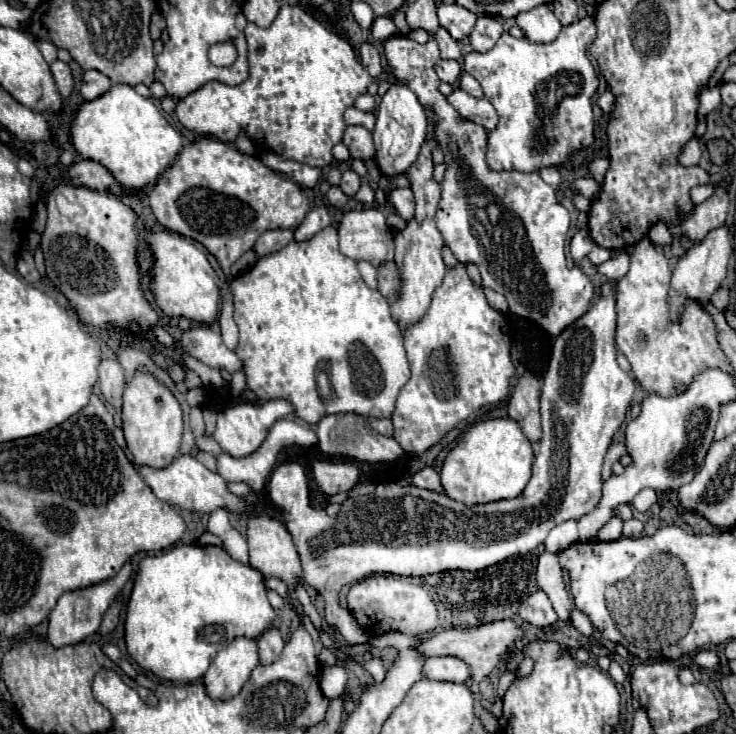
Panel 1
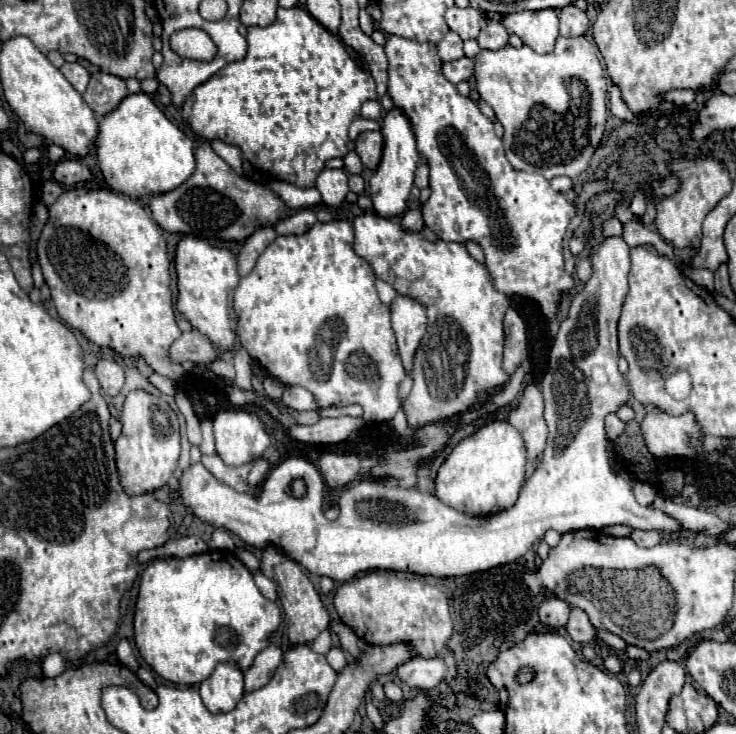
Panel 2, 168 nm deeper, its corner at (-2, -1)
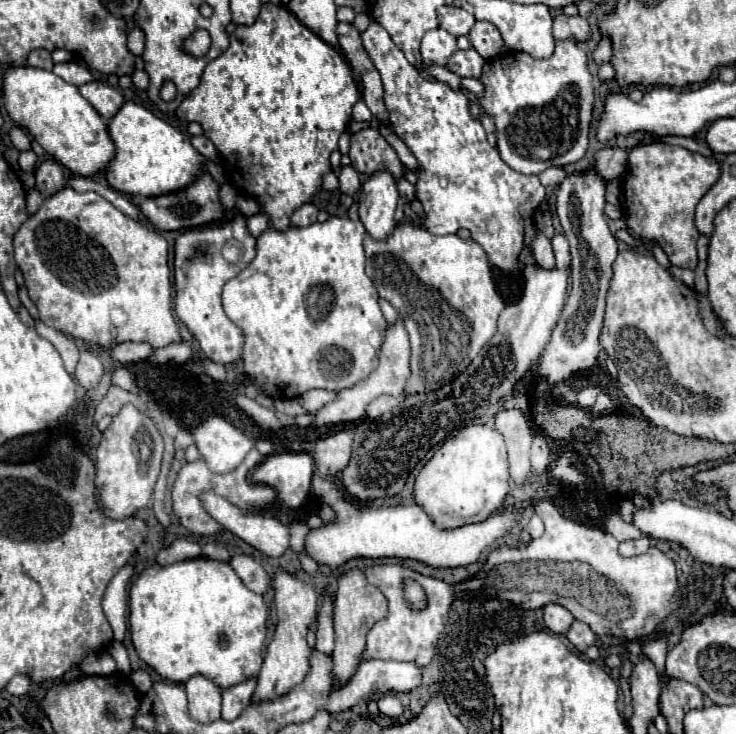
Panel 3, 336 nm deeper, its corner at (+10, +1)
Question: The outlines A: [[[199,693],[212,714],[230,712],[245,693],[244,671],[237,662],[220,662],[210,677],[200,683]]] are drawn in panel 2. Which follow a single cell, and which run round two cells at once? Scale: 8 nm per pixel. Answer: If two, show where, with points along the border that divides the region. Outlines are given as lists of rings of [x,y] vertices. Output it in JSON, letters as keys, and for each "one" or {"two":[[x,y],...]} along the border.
{"A":"one"}

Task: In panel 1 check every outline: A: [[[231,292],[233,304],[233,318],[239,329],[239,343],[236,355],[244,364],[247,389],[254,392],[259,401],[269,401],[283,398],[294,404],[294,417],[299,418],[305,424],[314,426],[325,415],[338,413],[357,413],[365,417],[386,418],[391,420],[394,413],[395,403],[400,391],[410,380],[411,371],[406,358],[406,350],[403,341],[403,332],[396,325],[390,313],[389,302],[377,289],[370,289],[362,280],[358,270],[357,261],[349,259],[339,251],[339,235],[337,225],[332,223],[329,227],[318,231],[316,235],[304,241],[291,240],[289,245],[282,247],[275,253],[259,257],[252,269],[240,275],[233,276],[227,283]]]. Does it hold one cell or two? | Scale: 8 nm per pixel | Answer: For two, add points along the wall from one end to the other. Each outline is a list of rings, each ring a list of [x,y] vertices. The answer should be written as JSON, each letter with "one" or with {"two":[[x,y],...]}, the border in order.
{"A":"one"}

